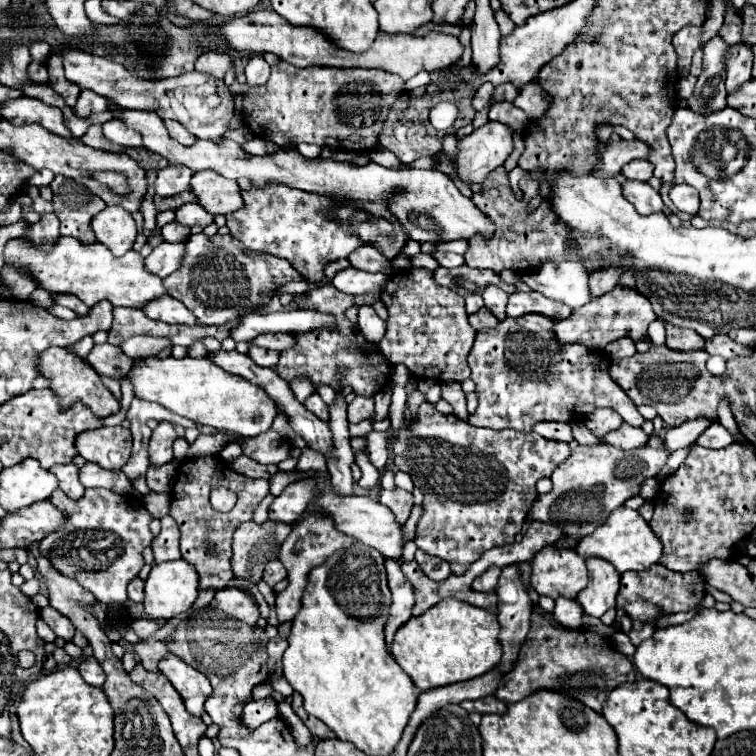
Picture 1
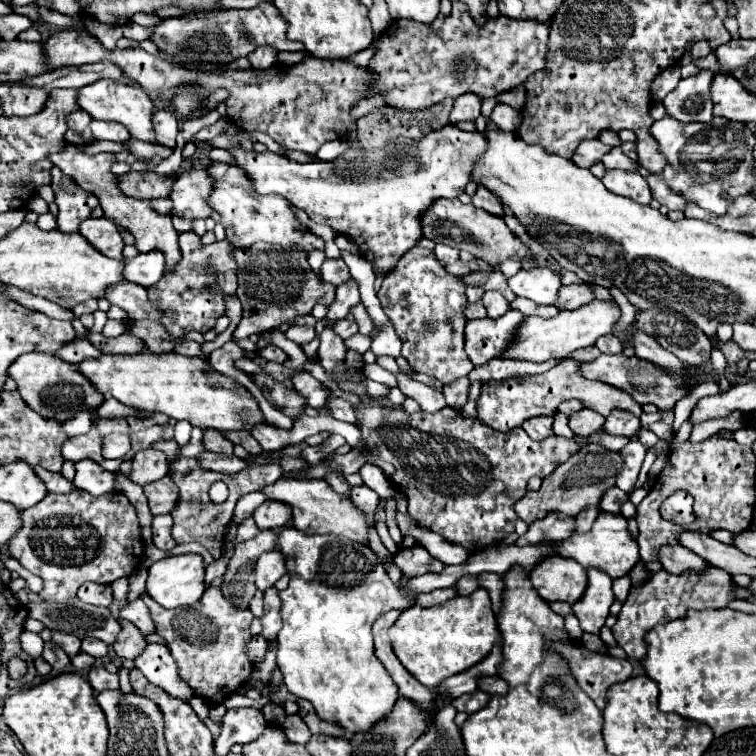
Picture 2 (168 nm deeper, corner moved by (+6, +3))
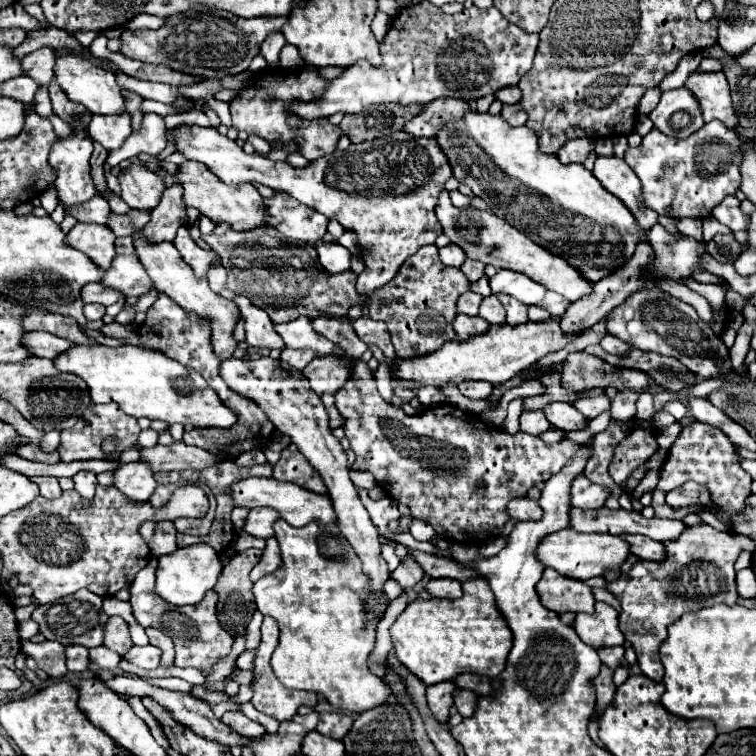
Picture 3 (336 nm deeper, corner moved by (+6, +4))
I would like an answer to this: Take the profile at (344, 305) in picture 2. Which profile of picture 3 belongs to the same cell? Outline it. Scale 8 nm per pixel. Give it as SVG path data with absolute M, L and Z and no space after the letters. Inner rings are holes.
M178 125L174 129L168 129L168 141L176 143L176 151L190 161L200 161L204 163L216 177L220 177L228 185L244 185L258 181L262 185L268 185L272 189L280 189L300 203L320 211L328 219L338 219L346 229L354 231L358 235L358 247L360 247L360 257L364 261L364 271L358 275L356 281L356 291L360 295L372 293L380 285L388 283L400 265L412 257L420 247L432 245L436 237L442 233L442 225L436 219L434 207L438 201L438 193L444 189L444 183L452 177L452 169L448 165L446 155L440 151L436 139L416 139L404 131L390 133L386 137L374 139L374 141L362 141L358 145L350 145L346 151L334 151L328 157L320 157L312 161L304 169L296 169L290 163L280 163L280 161L270 161L260 153L244 153L242 147L236 141L230 141L228 137L220 135L218 129L214 127L198 127L198 125ZM400 185L412 185L406 193L396 193Z

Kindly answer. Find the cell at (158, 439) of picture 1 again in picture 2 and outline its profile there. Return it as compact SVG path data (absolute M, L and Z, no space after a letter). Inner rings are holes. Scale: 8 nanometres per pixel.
M146 448L136 452L136 456L132 458L132 472L130 472L130 480L134 480L136 484L144 486L148 482L160 480L168 474L168 464L166 464L166 456L164 452L156 450L156 448Z

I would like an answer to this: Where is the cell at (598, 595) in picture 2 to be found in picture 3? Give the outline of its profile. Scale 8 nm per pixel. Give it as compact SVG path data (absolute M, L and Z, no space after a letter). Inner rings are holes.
M600 601L596 603L596 611L592 615L576 615L574 629L580 635L580 639L594 649L624 645L624 635L618 629L618 611Z

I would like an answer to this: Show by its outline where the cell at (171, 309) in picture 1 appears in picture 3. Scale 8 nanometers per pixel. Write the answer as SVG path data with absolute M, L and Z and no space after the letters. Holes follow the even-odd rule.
M100 283L84 285L84 289L80 291L80 297L82 297L84 305L88 305L88 303L100 303L100 305L104 305L104 307L108 307L108 305L116 303L118 299L122 299L120 293L108 289L108 287L100 285Z

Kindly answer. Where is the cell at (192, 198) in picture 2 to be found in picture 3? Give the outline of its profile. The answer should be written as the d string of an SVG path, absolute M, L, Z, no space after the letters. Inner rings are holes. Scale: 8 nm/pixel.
M172 185L162 193L160 205L150 213L150 221L142 229L142 237L148 243L174 241L176 229L188 225L186 205L182 201L182 185Z

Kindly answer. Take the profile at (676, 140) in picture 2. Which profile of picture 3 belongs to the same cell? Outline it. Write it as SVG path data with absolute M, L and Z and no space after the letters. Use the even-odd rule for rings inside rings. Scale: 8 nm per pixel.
M652 129L638 147L628 147L624 159L642 183L646 207L672 219L706 219L724 197L734 195L740 187L738 159L734 155L736 153L728 153L728 157L722 159L716 153L694 153L694 135L676 139Z

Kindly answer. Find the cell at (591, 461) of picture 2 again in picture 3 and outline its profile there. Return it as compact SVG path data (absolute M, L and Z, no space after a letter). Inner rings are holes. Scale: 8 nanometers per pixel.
M520 497L520 499L514 499L512 503L508 503L508 515L514 521L536 521L542 517L542 509L538 507L536 501Z

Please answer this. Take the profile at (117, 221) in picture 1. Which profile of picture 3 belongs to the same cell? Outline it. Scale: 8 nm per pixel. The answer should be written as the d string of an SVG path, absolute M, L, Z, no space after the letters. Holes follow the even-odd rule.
M76 223L68 235L66 245L88 255L100 269L108 269L116 251L114 251L114 233L106 225L96 223Z

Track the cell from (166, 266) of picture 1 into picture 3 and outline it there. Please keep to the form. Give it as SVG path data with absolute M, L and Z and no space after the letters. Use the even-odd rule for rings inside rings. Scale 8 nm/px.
M116 255L100 283L120 291L124 297L140 297L152 289L152 281L148 281L148 273L136 255Z

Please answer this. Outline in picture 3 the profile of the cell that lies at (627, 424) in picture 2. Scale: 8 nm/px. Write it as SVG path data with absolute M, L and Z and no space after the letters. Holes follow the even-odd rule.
M622 389L612 399L612 417L618 421L630 421L636 415L636 401L640 393L634 389Z

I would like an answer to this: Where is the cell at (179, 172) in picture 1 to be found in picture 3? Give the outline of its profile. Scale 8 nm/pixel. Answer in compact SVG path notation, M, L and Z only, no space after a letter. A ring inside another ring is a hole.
M130 165L122 169L120 173L120 185L122 185L122 199L130 209L140 209L140 211L152 211L166 185L164 181L150 169L142 165Z

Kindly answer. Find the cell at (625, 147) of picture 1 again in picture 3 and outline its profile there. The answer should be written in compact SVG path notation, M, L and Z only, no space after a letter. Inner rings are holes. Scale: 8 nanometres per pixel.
M572 139L568 141L560 153L558 153L558 159L560 163L584 163L584 159L588 157L588 153L594 151L594 141L592 139Z

